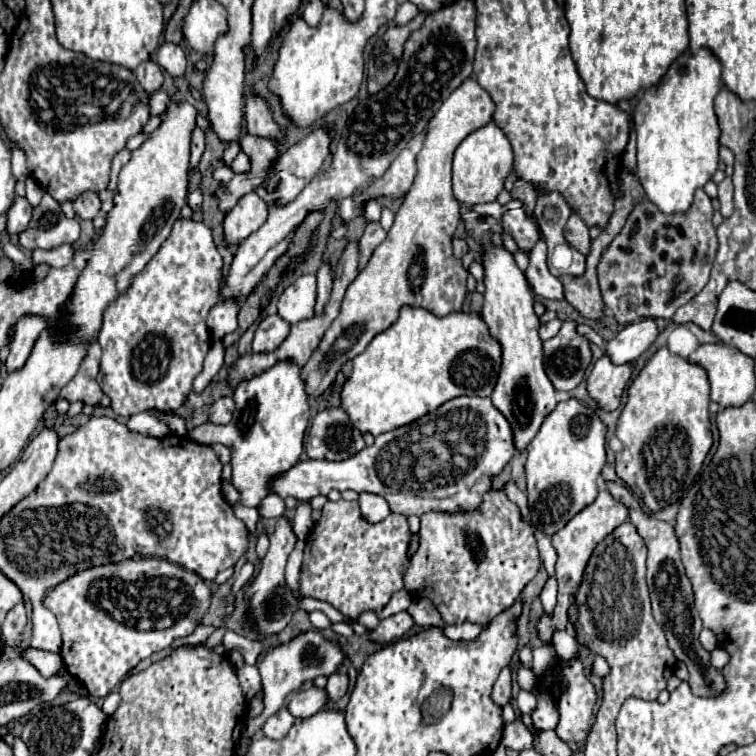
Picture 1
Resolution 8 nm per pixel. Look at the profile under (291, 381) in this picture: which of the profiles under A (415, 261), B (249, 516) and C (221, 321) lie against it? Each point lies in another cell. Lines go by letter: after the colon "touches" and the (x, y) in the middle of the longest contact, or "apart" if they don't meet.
A: touches (304, 382)
B: touches (247, 506)
C: apart

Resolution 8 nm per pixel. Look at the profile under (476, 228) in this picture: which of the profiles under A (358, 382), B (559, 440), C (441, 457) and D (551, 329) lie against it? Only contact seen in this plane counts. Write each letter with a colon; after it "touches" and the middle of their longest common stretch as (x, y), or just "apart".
A: touches (500, 350)
B: touches (541, 424)
C: touches (505, 420)
D: touches (538, 333)

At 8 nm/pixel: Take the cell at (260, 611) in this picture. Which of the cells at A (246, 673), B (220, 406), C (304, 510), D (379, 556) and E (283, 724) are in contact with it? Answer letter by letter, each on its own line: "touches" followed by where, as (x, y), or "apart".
A: apart
B: apart
C: touches (291, 528)
D: touches (328, 603)
E: apart

